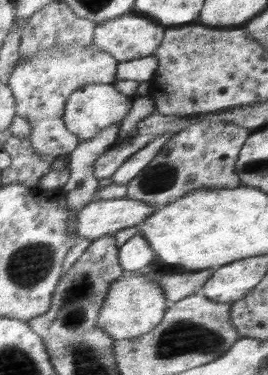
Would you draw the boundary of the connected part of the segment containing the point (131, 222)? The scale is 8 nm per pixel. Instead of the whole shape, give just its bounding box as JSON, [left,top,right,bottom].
[75,197,156,240]

